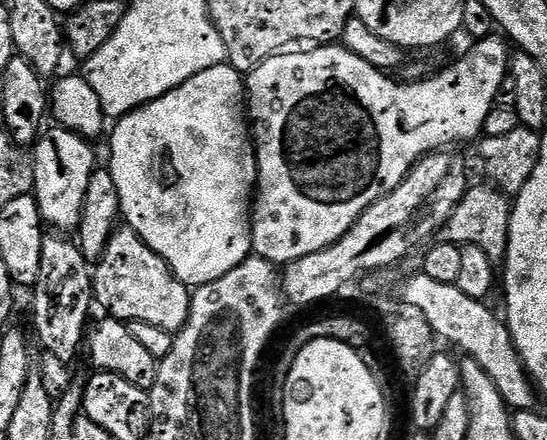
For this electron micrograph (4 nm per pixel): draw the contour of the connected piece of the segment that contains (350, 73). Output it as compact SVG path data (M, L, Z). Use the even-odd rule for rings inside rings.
M500 38L477 41L473 50L433 78L404 82L395 82L395 77L374 68L342 44L281 52L247 71L246 117L256 148L252 254L273 264L287 264L330 248L354 228L366 208L394 192L427 154L452 148L455 142L479 139L486 116L496 105L502 80L510 74L509 43Z

